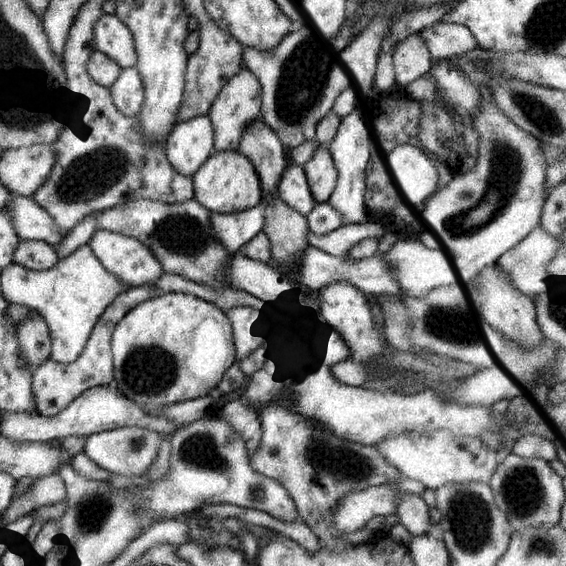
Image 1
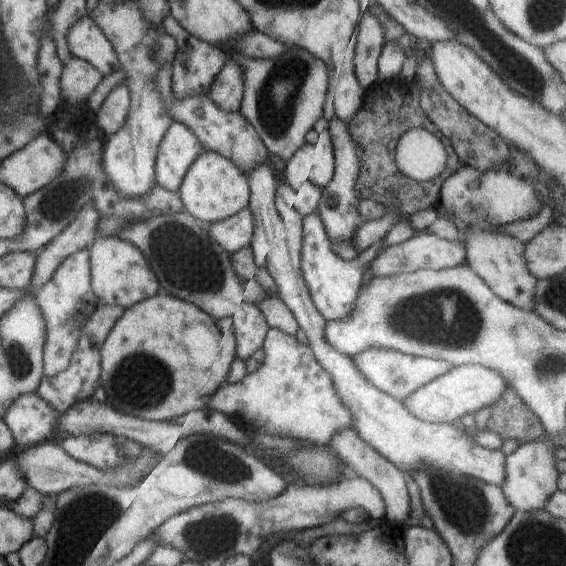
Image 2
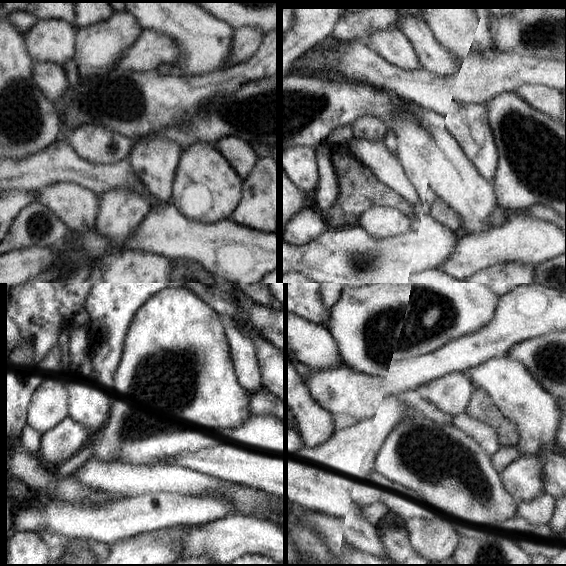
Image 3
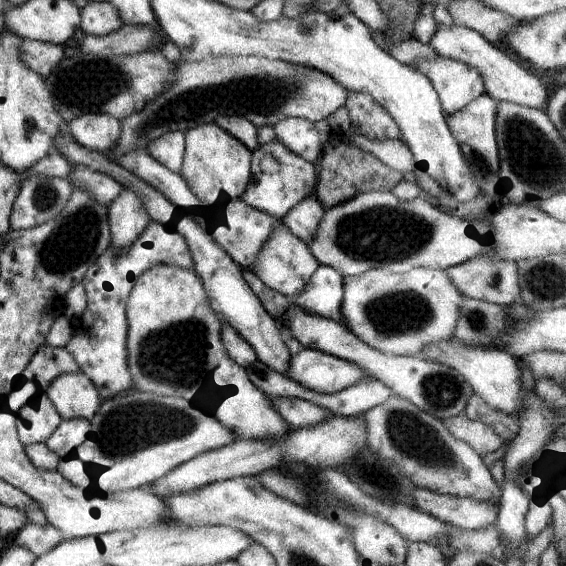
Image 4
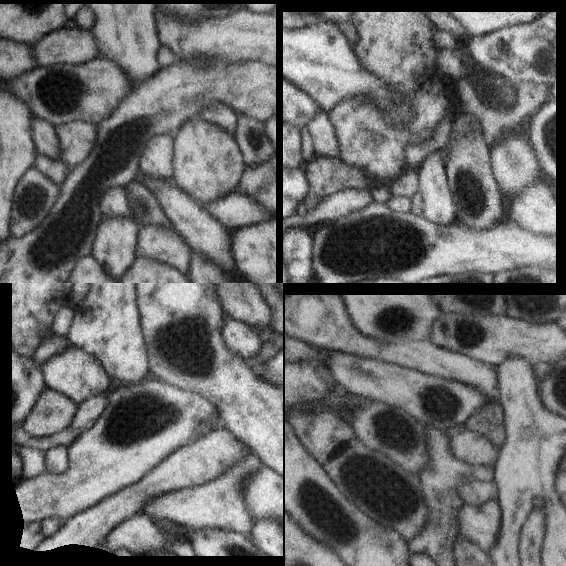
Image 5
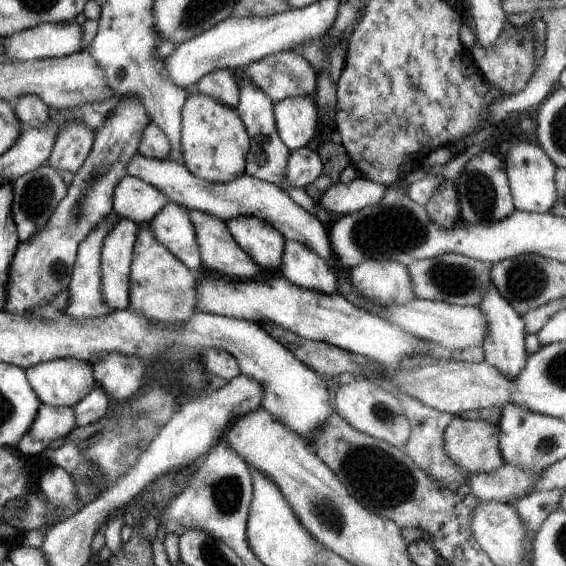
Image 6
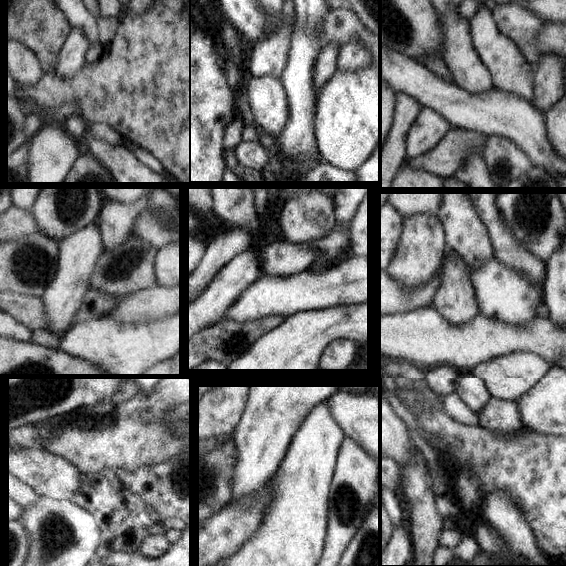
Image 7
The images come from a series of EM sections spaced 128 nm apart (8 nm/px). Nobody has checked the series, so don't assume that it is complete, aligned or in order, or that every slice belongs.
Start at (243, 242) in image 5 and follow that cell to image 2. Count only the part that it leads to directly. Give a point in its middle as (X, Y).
(333, 283)

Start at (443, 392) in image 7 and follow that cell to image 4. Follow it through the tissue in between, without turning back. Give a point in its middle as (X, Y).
(99, 339)

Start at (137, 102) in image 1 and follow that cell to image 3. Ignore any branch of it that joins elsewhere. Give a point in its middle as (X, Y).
(96, 144)

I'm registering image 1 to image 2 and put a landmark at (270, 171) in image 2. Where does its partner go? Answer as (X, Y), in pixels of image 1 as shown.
(284, 157)

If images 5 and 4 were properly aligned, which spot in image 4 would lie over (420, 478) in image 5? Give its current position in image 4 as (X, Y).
(419, 466)

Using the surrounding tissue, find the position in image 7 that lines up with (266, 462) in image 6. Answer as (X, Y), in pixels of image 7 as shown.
(309, 471)

